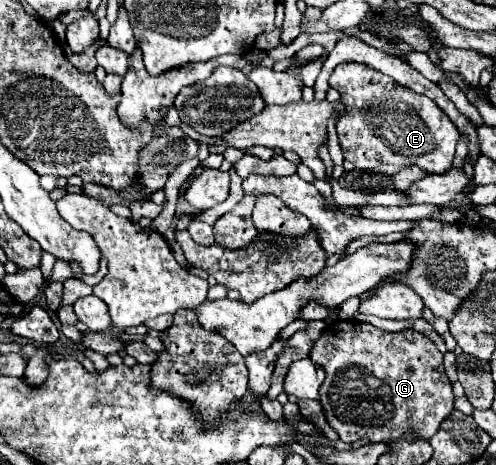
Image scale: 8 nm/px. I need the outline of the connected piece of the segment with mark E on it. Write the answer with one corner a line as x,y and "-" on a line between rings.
356,61
340,63
334,69
330,87
342,95
348,111
348,115
338,119
336,131
344,159
354,163
354,167
374,169
376,163
390,163
400,167
418,165
428,173
452,169
460,133
450,117
428,97
412,93
412,89
396,85
392,77

